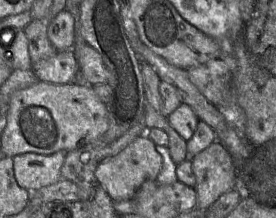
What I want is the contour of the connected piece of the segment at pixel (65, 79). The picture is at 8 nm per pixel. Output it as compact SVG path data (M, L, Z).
M72 50L58 51L50 58L33 63L31 70L40 81L68 84L77 79L78 62Z

